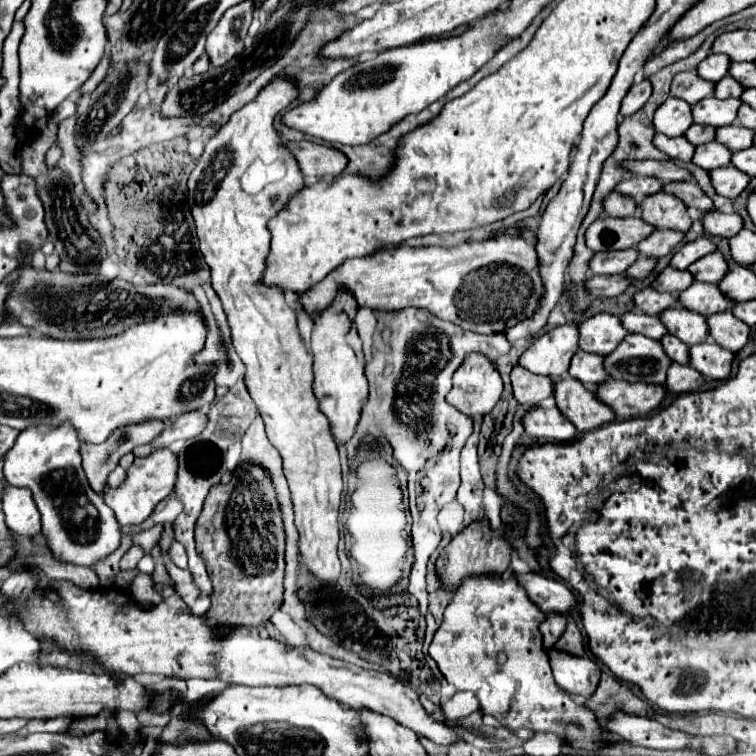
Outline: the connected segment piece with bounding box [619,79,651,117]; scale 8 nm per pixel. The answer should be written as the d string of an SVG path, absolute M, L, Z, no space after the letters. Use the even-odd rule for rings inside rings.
M643 79L641 83L633 85L633 87L627 91L627 95L623 97L623 107L621 107L619 113L621 113L623 117L635 115L637 111L641 111L641 109L645 107L649 95L651 95L651 83L649 83L647 79Z

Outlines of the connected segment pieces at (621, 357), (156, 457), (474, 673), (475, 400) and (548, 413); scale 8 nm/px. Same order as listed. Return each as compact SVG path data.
M639 333L627 335L623 343L605 357L609 379L663 385L667 367L671 367L671 359L667 359L663 345Z
M159 449L147 457L137 457L127 471L127 479L125 479L123 487L105 491L105 503L115 511L117 521L121 525L143 523L153 513L157 503L161 503L163 499L167 499L171 495L171 491L175 487L175 471L179 469L179 463L175 463L175 455L177 455L175 451Z
M511 569L509 575L499 575L499 579L483 579L483 575L479 579L463 579L463 587L455 591L445 609L429 655L457 691L475 693L481 701L481 711L493 715L501 725L513 731L519 727L535 733L551 731L573 743L573 747L597 751L605 741L603 727L585 705L573 703L555 685L551 671L545 669L549 657L539 635L539 623L543 619L545 615L531 603Z
M471 353L453 375L453 389L447 401L465 415L485 415L499 401L503 381L493 361L485 355Z
M537 407L529 411L523 417L523 425L527 435L547 441L571 441L577 435L575 425L569 423L557 407Z

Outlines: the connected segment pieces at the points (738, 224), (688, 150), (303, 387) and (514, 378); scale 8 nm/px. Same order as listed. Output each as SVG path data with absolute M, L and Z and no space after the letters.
M711 211L703 219L703 227L709 235L721 235L721 237L733 237L743 229L743 219L737 213L723 213L723 211Z
M657 133L653 141L655 141L655 147L659 147L659 151L669 155L671 159L691 161L695 155L695 145L689 143L685 137L667 137Z
M285 75L275 77L267 87L261 89L261 93L251 103L235 111L231 119L219 129L219 133L215 133L209 139L187 185L189 185L189 207L197 225L199 249L203 253L205 263L211 269L211 285L223 303L223 309L231 327L233 349L247 367L245 383L247 383L249 395L255 399L259 407L269 441L283 457L283 471L295 505L295 527L299 531L301 563L319 581L335 583L341 573L341 563L337 557L339 509L341 509L341 493L343 493L339 453L329 431L329 421L319 411L317 399L311 389L313 359L311 355L307 355L303 339L297 331L295 309L287 305L283 289L269 287L263 283L267 257L271 251L269 247L271 233L267 229L267 221L279 209L285 207L285 203L293 197L295 191L305 187L305 181L301 177L301 171L295 159L291 157L291 153L287 153L281 147L279 135L273 129L273 121L277 113L283 111L295 97L297 97L297 87Z
M519 365L511 371L511 383L513 383L513 395L519 403L539 405L543 399L549 399L555 393L555 383L551 377L531 373Z

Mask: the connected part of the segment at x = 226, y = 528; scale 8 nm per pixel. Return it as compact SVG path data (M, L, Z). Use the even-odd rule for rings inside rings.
M235 467L229 483L215 485L203 505L203 511L195 527L195 543L199 555L207 563L211 575L213 593L211 607L205 613L205 619L221 629L229 627L259 627L263 629L271 615L283 605L283 573L285 573L285 531L281 505L271 487L271 477L263 467Z

